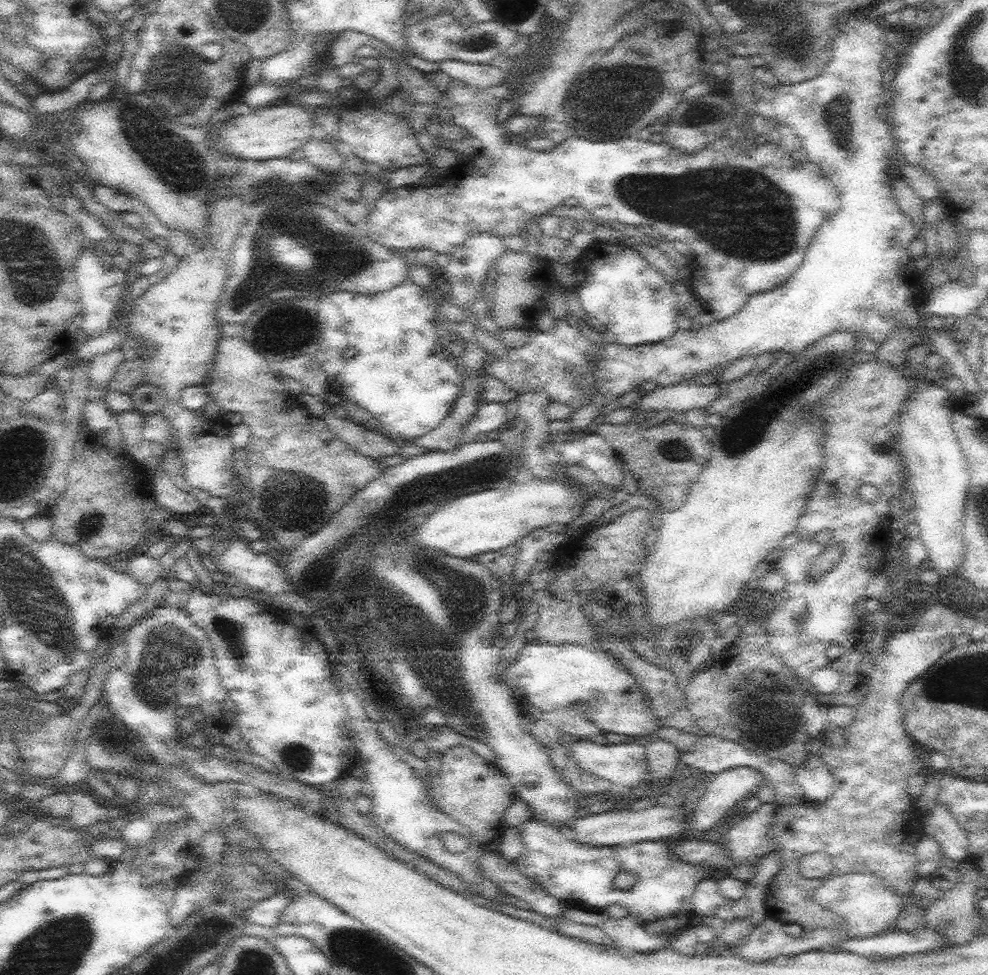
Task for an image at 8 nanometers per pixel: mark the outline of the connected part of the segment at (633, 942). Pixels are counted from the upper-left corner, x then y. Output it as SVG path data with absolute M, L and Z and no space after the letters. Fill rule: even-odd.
M630 920L622 922L609 921L602 928L608 937L614 939L618 948L658 951L675 945L672 938L664 937L664 935L650 935L644 927Z

